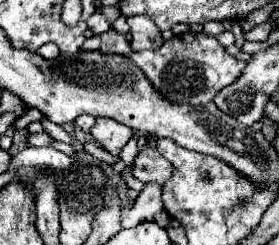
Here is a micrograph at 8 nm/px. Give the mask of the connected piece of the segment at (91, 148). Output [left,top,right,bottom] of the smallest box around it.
[84,141,120,164]

